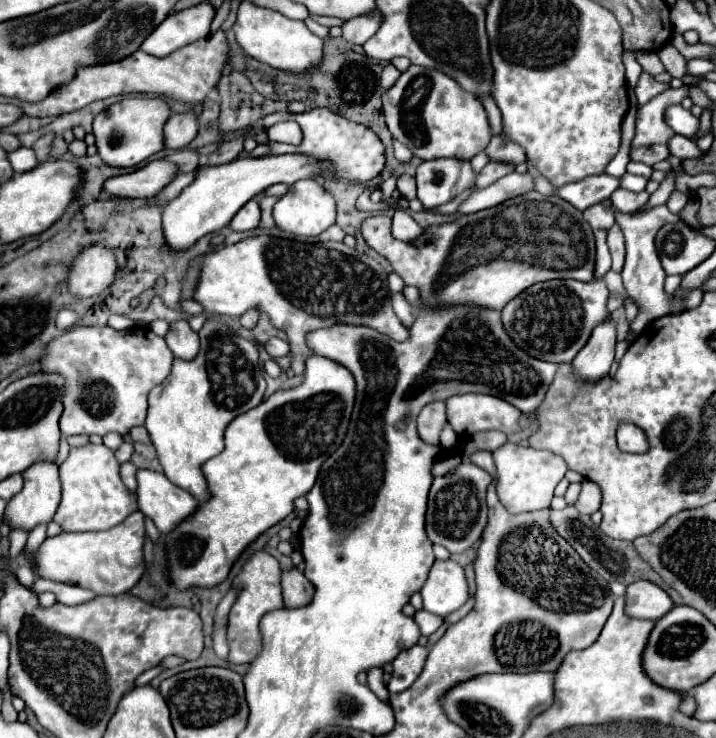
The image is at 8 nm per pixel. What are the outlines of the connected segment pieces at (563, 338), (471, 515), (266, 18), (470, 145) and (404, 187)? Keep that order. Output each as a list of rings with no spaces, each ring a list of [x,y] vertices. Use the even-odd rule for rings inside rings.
[[[544,281],[528,287],[502,309],[502,323],[520,349],[550,363],[570,363],[588,341],[592,329],[608,317],[608,287],[604,281]]]
[[[462,463],[444,477],[436,477],[428,495],[426,535],[434,545],[446,547],[450,553],[470,549],[486,527],[486,487],[492,477],[474,463]]]
[[[248,1],[240,3],[238,19],[234,23],[234,33],[238,45],[244,49],[246,55],[252,59],[258,59],[260,63],[266,63],[276,69],[288,69],[288,71],[306,71],[320,63],[322,59],[322,39],[308,31],[304,21],[294,21],[284,17],[282,13],[276,13],[272,9],[256,7]]]
[[[410,65],[396,85],[382,97],[386,125],[394,139],[404,143],[420,159],[472,159],[490,141],[490,125],[478,97],[464,91],[442,71]]]
[[[400,175],[398,177],[398,191],[402,193],[404,199],[414,199],[416,197],[416,179],[412,175]]]

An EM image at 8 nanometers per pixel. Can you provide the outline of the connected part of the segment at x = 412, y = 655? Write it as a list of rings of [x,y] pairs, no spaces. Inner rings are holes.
[[[414,645],[414,647],[402,651],[392,663],[394,671],[392,671],[388,683],[388,691],[390,693],[406,691],[422,673],[426,657],[428,657],[428,647],[422,647],[422,645]]]

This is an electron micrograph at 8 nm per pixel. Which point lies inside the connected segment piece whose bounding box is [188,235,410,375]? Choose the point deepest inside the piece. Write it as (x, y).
(302, 287)

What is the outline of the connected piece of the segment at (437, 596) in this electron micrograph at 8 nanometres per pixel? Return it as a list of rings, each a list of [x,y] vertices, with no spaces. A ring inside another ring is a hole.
[[[452,559],[434,561],[420,593],[424,599],[424,611],[444,619],[468,601],[468,581],[464,569]]]

